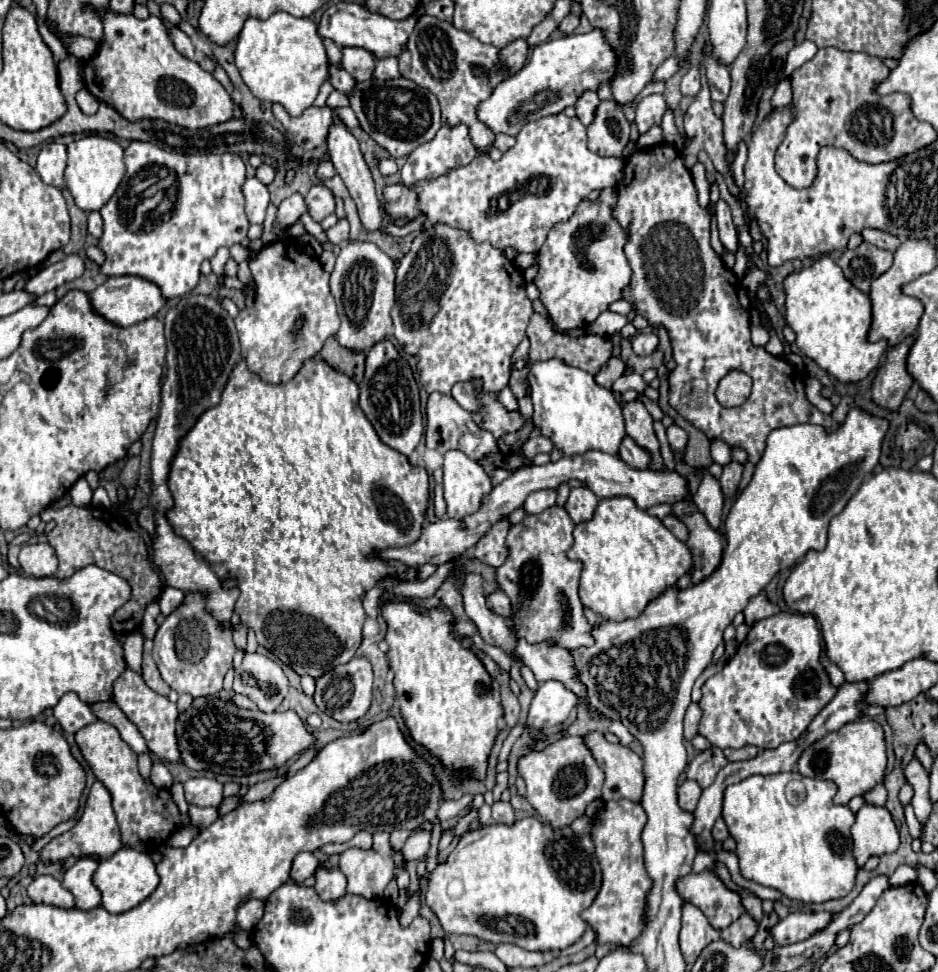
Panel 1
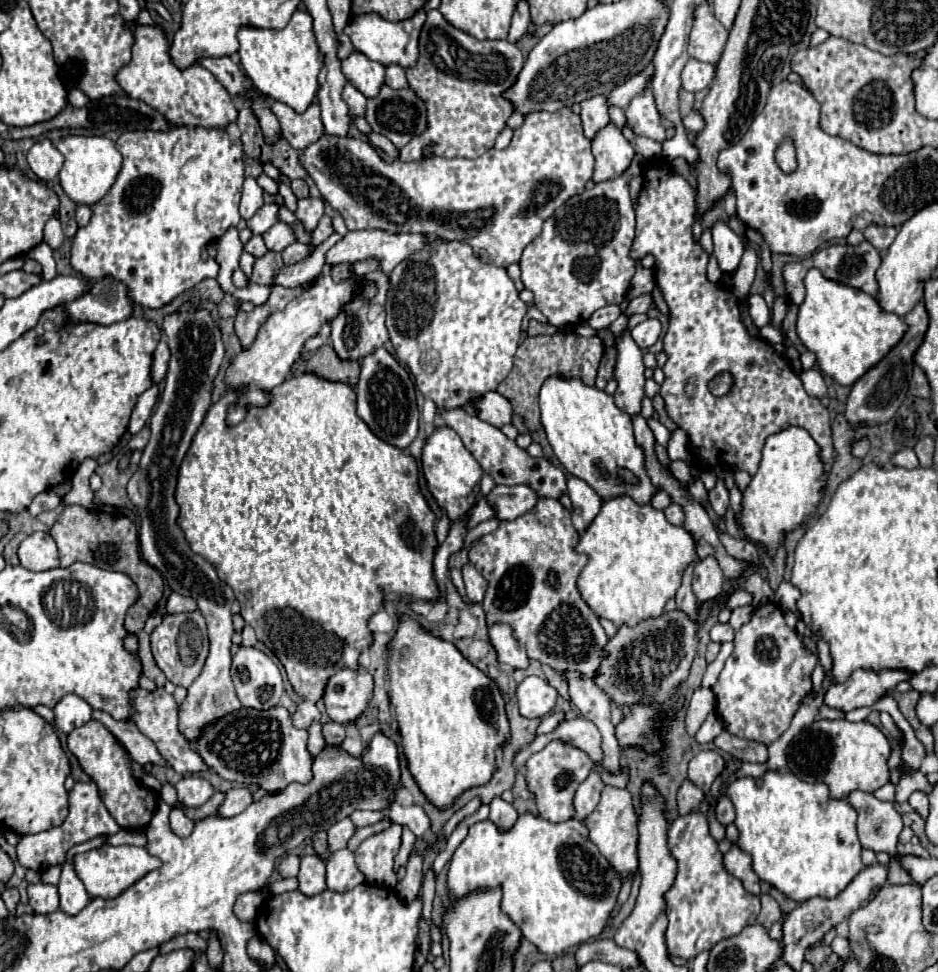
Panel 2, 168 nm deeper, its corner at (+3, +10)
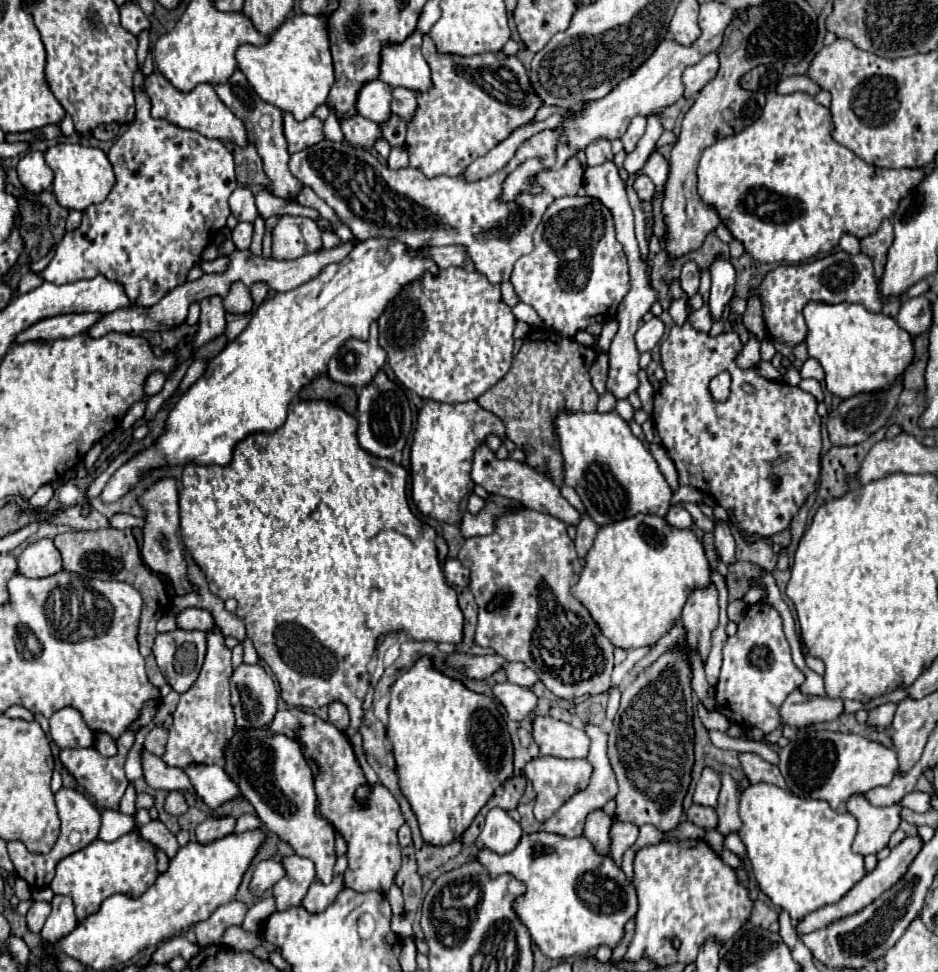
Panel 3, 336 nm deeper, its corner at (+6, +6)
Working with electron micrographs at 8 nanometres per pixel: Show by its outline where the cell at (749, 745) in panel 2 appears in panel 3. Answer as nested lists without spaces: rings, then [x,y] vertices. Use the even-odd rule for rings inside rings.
[[[740,752],[738,760],[740,760],[742,772],[748,776],[750,784],[766,782],[766,784],[774,784],[778,788],[786,788],[786,782],[776,764],[770,764],[762,756],[752,754],[752,752]]]

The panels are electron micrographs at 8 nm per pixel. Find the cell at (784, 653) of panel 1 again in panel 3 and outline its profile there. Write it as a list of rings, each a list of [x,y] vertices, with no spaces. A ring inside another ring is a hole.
[[[770,604],[748,606],[738,632],[724,646],[722,672],[716,684],[716,710],[734,724],[756,726],[770,734],[780,724],[780,706],[804,680],[806,676],[792,662],[780,614]]]

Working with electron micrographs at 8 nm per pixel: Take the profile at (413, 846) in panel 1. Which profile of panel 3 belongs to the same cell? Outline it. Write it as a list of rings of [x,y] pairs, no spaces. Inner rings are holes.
[[[298,708],[280,710],[274,716],[270,728],[274,732],[286,734],[298,740],[306,762],[310,762],[322,816],[348,842],[348,870],[346,870],[348,888],[358,892],[378,890],[386,894],[400,868],[400,844],[396,834],[398,834],[398,828],[404,824],[404,816],[400,812],[396,798],[382,784],[374,786],[370,800],[366,804],[354,798],[354,790],[360,784],[364,784],[366,778],[354,756],[352,744],[344,732],[320,720],[318,716],[306,714]]]

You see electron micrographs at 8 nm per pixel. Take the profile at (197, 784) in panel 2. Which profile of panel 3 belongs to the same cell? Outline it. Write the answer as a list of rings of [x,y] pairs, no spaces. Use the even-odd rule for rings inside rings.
[[[174,790],[174,792],[170,792],[168,794],[168,798],[166,798],[166,812],[170,812],[170,814],[174,814],[174,816],[180,816],[180,814],[184,814],[186,810],[188,810],[188,804],[186,804],[186,798],[184,798],[184,794],[182,792],[178,792],[178,790]]]

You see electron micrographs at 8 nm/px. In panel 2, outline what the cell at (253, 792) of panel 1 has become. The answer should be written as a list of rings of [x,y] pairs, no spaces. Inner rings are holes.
[[[245,786],[233,788],[233,790],[229,790],[229,792],[225,794],[223,804],[217,808],[217,816],[221,816],[221,818],[237,816],[237,814],[241,814],[251,802],[253,802],[251,792],[249,792]]]

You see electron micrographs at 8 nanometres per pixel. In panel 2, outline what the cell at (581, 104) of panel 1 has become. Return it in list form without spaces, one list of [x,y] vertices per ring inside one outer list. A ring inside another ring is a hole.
[[[595,96],[581,102],[581,122],[589,140],[597,136],[597,130],[603,130],[609,124],[609,112],[603,96]]]

